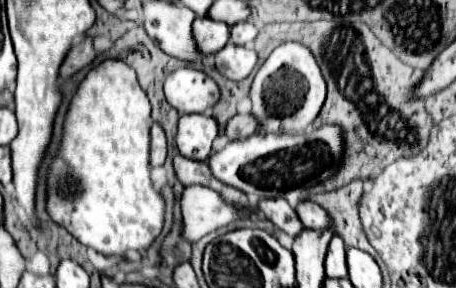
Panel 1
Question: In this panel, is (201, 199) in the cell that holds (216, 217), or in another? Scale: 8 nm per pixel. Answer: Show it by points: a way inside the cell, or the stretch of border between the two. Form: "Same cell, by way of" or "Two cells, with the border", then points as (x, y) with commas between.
Same cell, by way of (207, 211)

